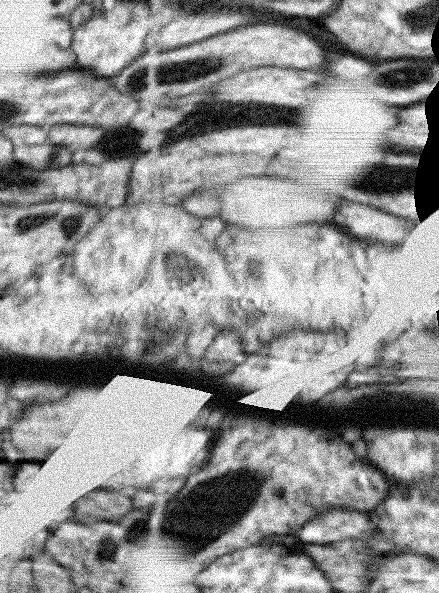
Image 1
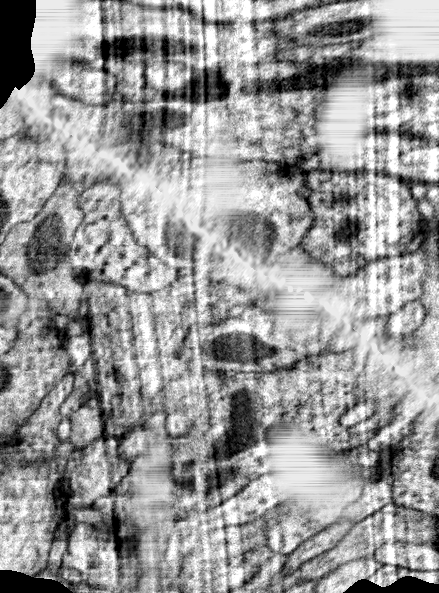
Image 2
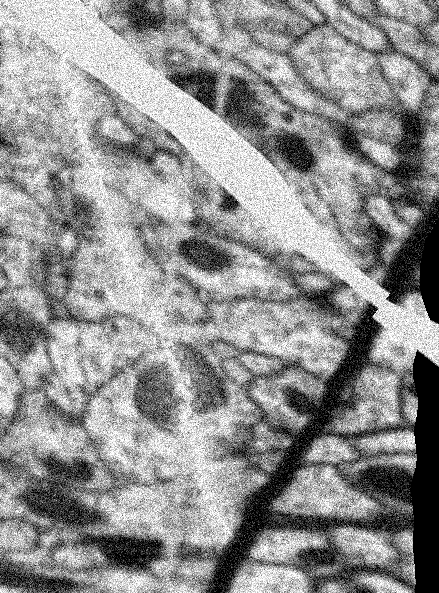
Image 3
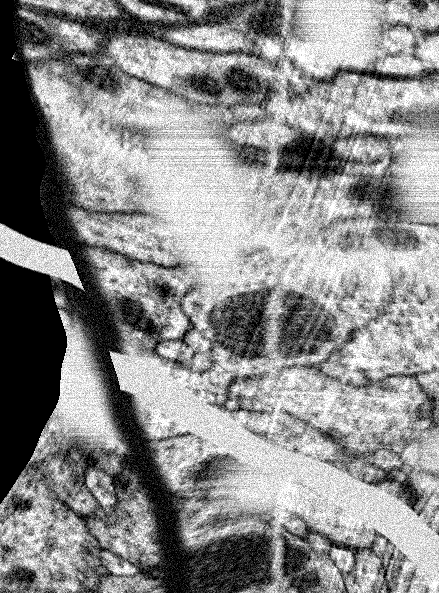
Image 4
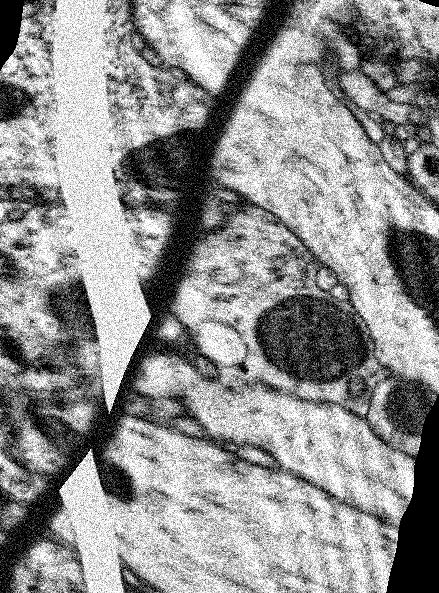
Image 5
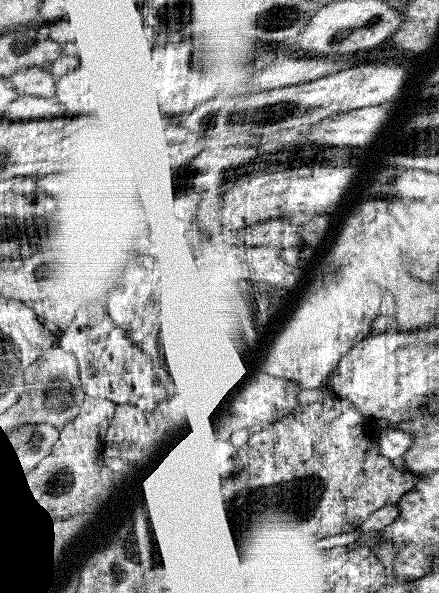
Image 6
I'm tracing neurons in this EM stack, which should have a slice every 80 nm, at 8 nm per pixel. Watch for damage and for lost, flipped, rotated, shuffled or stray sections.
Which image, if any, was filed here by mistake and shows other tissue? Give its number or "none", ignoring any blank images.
5

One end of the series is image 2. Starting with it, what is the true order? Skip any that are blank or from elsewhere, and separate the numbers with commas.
2, 3, 4, 6, 1

